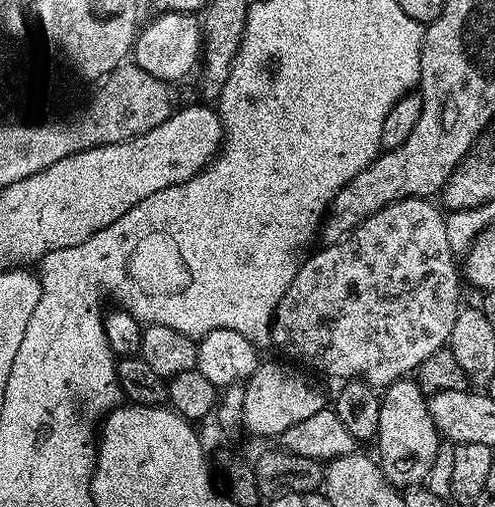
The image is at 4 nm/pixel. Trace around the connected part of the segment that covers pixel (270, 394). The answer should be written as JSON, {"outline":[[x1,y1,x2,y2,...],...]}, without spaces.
{"outline":[[269,361,265,365,264,362,258,364,253,376,249,378,245,385,244,419,244,428,248,432,258,433,261,437,276,438,283,431,287,431,287,427,315,415,315,411,326,408,325,393,308,377,310,374,289,365,280,365,277,361]]}

